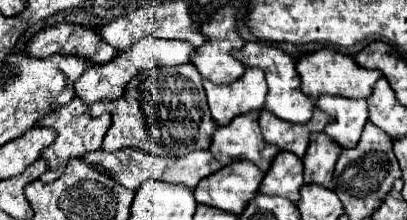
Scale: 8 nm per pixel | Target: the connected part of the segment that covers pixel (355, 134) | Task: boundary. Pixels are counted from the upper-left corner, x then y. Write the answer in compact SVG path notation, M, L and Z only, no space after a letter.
M321 95L321 99L317 99L315 105L317 109L333 117L333 121L327 123L325 133L343 149L355 147L361 137L363 125L367 123L367 101L337 99L335 95Z

